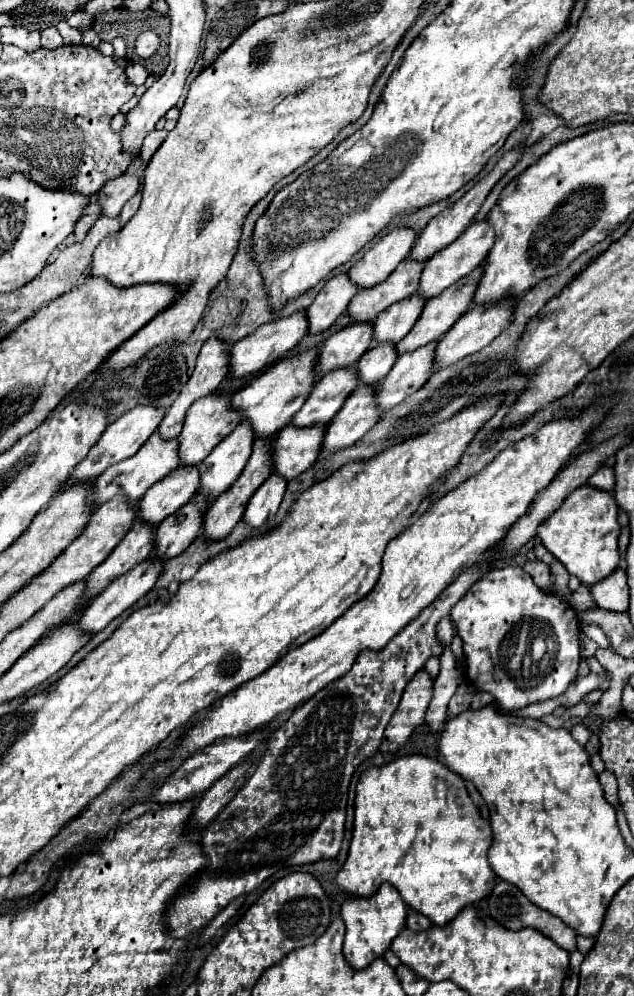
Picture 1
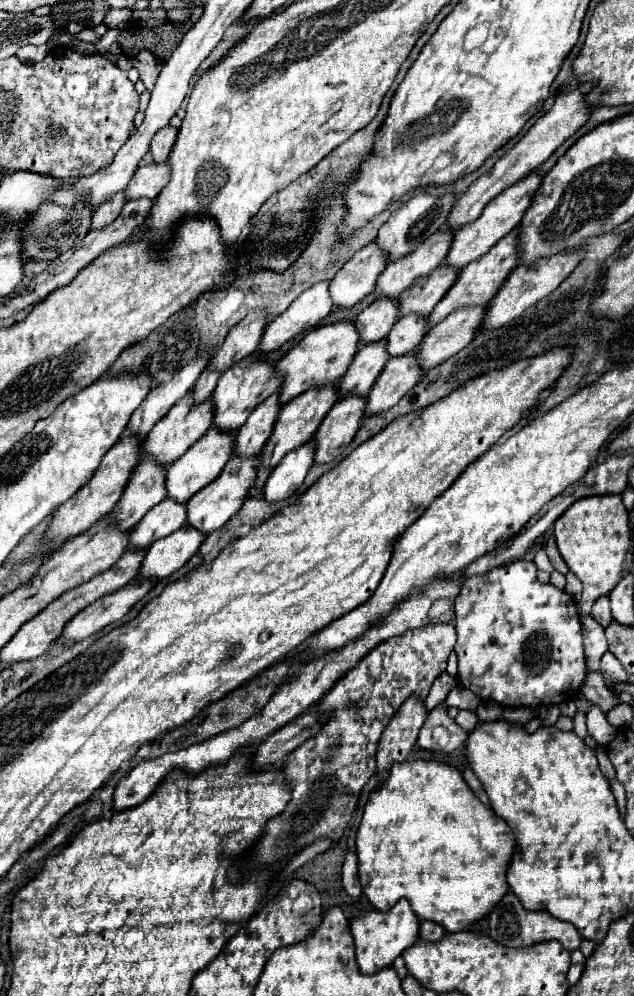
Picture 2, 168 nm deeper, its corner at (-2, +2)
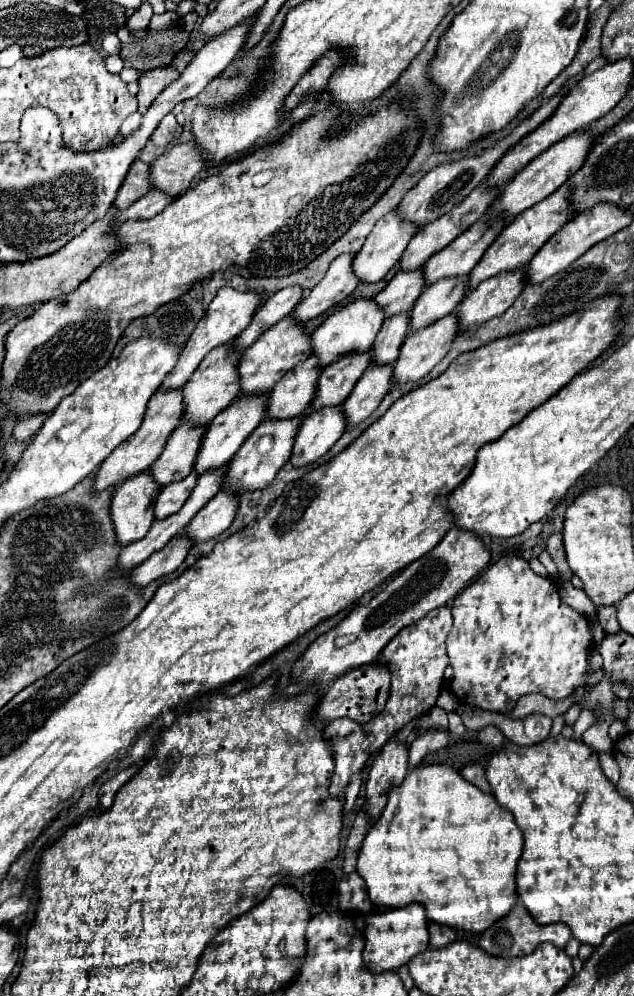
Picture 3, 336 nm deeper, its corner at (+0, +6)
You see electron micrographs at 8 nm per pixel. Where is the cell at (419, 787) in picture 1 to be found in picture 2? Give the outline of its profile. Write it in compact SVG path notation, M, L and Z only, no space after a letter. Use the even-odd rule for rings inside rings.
M404 761L404 763L396 763L390 769L388 779L370 793L368 803L364 807L364 815L362 815L362 823L358 827L358 835L356 835L356 855L358 855L358 877L360 877L360 885L364 895L368 897L368 901L378 909L378 911L388 911L398 899L408 899L412 905L412 911L420 917L420 919L428 919L428 921L436 921L438 925L442 925L446 931L462 931L466 929L470 923L482 919L486 913L492 911L492 905L496 905L496 901L500 901L500 897L508 891L508 883L506 883L506 867L510 863L510 857L514 853L514 835L510 831L510 827L494 815L494 811L486 805L480 803L480 799L470 791L470 787L466 785L466 781L462 779L460 771L438 763L438 761Z

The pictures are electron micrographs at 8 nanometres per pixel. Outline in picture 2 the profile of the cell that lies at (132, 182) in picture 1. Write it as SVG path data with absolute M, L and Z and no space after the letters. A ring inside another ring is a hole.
M146 165L146 167L138 167L136 173L132 175L128 187L124 189L126 199L138 199L138 197L148 197L154 199L156 193L160 193L160 189L168 183L168 167L162 165Z

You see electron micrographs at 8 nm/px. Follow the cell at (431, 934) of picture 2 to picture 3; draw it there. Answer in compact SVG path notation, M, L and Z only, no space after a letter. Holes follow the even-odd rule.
M430 923L430 949L450 945L452 941L456 941L456 931L452 927L446 927L440 923Z

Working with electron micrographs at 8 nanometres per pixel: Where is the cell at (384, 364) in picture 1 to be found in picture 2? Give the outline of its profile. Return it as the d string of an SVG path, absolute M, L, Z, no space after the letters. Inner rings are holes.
M400 317L386 337L386 351L390 357L400 357L412 353L420 345L426 333L424 317Z

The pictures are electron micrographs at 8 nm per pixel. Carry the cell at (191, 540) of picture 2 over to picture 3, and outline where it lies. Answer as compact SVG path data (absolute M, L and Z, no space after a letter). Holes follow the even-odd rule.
M220 491L212 501L208 501L208 505L204 505L196 513L196 517L184 529L184 533L194 543L200 543L200 541L208 541L208 539L218 537L234 521L236 511L238 511L238 505L240 505L238 495Z

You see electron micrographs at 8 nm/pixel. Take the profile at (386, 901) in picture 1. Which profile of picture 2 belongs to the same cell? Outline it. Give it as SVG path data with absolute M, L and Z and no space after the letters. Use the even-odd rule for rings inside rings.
M400 899L392 909L388 911L362 911L356 917L350 919L350 933L354 937L356 947L356 963L360 967L360 973L372 975L384 967L390 967L392 961L412 943L418 939L418 927L420 919L416 913L412 913L410 903L406 899Z

